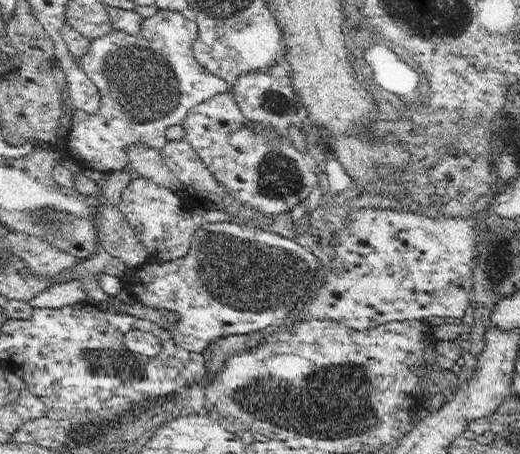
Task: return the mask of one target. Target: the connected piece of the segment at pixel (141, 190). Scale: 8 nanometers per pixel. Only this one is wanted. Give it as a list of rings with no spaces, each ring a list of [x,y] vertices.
[[[147,178],[131,180],[121,193],[117,207],[131,227],[133,237],[145,252],[148,262],[170,262],[183,257],[189,249],[197,218],[185,211],[181,198],[169,188],[159,186]]]

